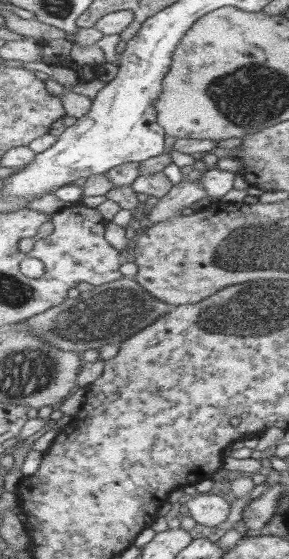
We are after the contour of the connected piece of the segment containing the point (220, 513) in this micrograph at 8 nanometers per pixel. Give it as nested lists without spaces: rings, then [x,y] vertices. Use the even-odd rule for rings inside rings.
[[[210,492],[198,494],[193,499],[187,498],[185,503],[192,513],[192,518],[197,523],[213,529],[219,526],[219,524],[227,522],[229,514],[231,514],[230,498],[217,496]]]

